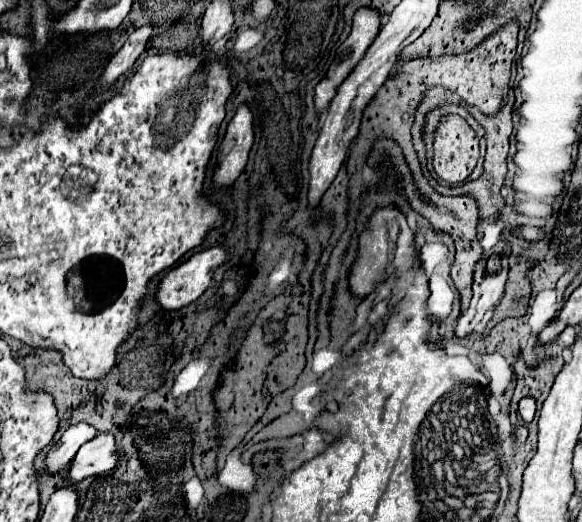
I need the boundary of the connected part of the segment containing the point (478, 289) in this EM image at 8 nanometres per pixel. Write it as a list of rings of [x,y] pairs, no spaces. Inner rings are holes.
[[[485,261],[477,263],[475,277],[473,277],[473,299],[455,325],[455,335],[459,339],[467,337],[475,329],[481,327],[481,321],[485,319],[485,313],[495,307],[503,295],[505,295],[505,279],[507,279],[507,269],[501,269],[497,275],[487,275]]]

